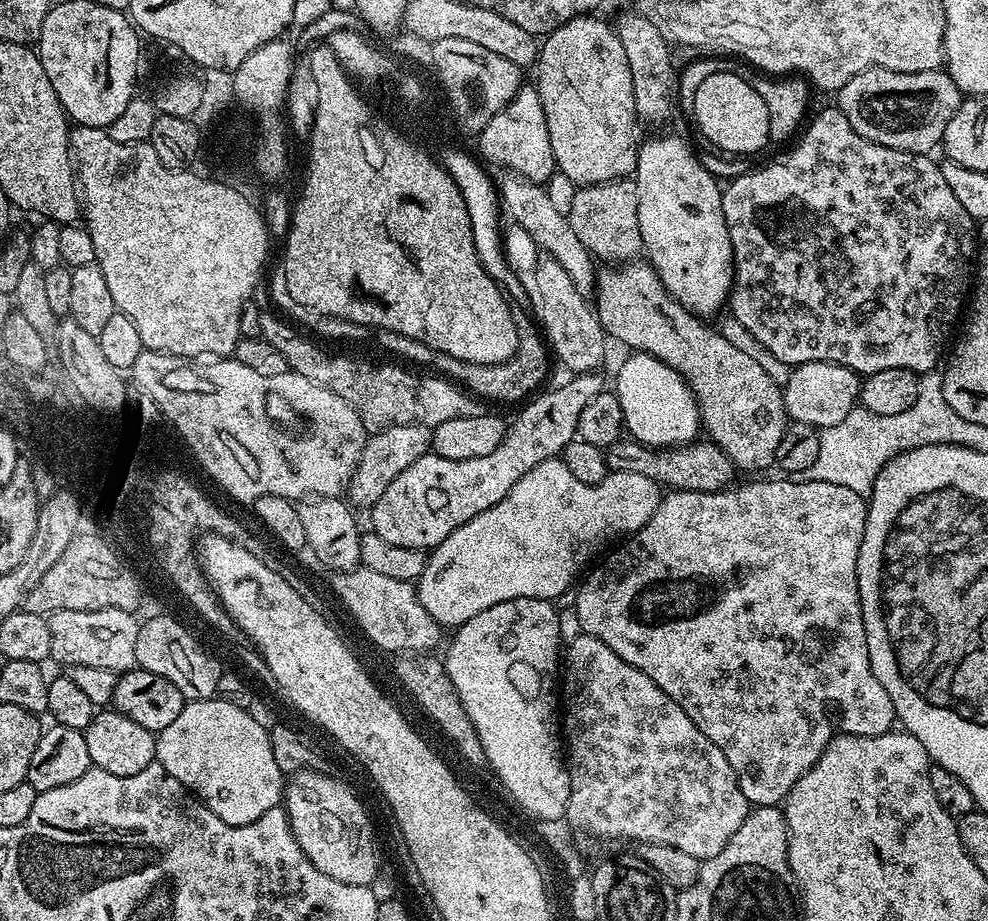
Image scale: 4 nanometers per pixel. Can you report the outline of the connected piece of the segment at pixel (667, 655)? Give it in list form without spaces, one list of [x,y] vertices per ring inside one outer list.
[[[752,478],[749,484],[737,483],[718,492],[669,491],[661,499],[658,510],[654,510],[650,522],[631,533],[617,552],[609,551],[583,577],[584,585],[582,580],[575,589],[574,613],[583,635],[597,636],[606,642],[614,654],[621,656],[630,666],[642,670],[646,678],[650,678],[669,698],[678,702],[682,710],[686,710],[698,730],[702,730],[702,734],[706,734],[706,738],[710,738],[710,742],[714,742],[714,746],[726,754],[726,762],[730,762],[738,786],[749,805],[776,806],[787,796],[794,782],[798,782],[798,778],[802,778],[802,774],[806,774],[806,770],[818,762],[835,736],[877,736],[893,731],[897,719],[890,694],[882,690],[882,682],[874,678],[874,670],[870,666],[860,587],[856,577],[858,554],[868,521],[868,500],[834,482],[799,478],[760,479],[764,478]]]

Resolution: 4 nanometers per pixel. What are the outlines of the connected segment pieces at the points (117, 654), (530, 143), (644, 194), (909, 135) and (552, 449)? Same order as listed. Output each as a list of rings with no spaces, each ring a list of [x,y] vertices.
[[[103,608],[93,612],[57,612],[51,617],[52,656],[71,666],[103,666],[117,674],[136,668],[134,646],[138,642],[139,619],[131,612],[117,608]]]
[[[535,86],[521,87],[507,106],[478,133],[480,152],[492,164],[508,168],[509,173],[521,176],[535,184],[547,185],[552,173],[557,171],[554,150],[550,150],[550,130],[546,130],[546,110],[542,110],[542,98],[538,98]]]
[[[656,136],[653,140],[645,139],[640,146],[640,152],[636,156],[636,170],[634,173],[636,181],[636,189],[638,190],[638,226],[642,230],[642,242],[644,243],[644,252],[646,253],[647,263],[658,274],[658,278],[662,282],[662,286],[683,308],[687,308],[689,312],[693,312],[695,316],[701,318],[712,318],[720,307],[729,303],[732,295],[732,278],[734,275],[734,265],[732,262],[732,243],[730,242],[730,234],[726,226],[726,218],[722,214],[722,198],[724,197],[721,185],[717,177],[712,176],[706,170],[706,166],[702,166],[702,162],[696,156],[695,151],[680,136]]]
[[[867,68],[862,74],[854,74],[846,86],[838,89],[838,107],[840,113],[862,134],[862,138],[878,142],[882,146],[897,148],[903,152],[931,153],[931,148],[944,139],[946,122],[954,118],[954,110],[958,110],[962,99],[959,86],[955,84],[947,71],[935,72],[895,72],[885,68]]]
[[[599,371],[581,372],[573,375],[569,384],[564,384],[561,388],[554,389],[553,392],[541,391],[539,395],[532,398],[537,398],[537,400],[529,399],[523,405],[525,408],[517,414],[516,421],[507,425],[502,442],[498,442],[498,446],[494,446],[494,450],[490,450],[490,454],[482,454],[480,458],[466,458],[465,460],[451,460],[435,454],[425,454],[419,456],[414,462],[410,462],[410,466],[406,466],[406,470],[393,476],[384,485],[384,489],[380,491],[379,496],[371,505],[371,531],[376,532],[378,538],[382,538],[394,546],[421,550],[437,548],[445,538],[454,534],[454,530],[458,530],[458,526],[470,522],[470,518],[490,510],[490,506],[494,506],[498,502],[502,502],[502,498],[506,498],[506,494],[510,494],[512,487],[526,474],[530,474],[530,470],[534,470],[534,466],[538,466],[543,460],[559,457],[563,453],[564,447],[576,436],[578,418],[581,410],[586,406],[586,402],[590,402],[598,393],[605,391],[606,384],[600,375]]]

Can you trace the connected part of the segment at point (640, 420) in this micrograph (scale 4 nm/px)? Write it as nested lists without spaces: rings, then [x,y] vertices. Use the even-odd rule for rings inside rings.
[[[632,352],[624,360],[624,365],[616,372],[616,385],[614,391],[618,402],[622,406],[624,426],[627,435],[646,444],[649,448],[671,448],[681,444],[691,444],[701,435],[700,408],[696,405],[696,396],[691,386],[676,373],[675,368],[666,366],[656,356],[648,352]]]

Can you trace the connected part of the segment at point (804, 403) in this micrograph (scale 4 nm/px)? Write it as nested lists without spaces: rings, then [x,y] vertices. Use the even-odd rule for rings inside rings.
[[[829,360],[806,362],[791,369],[788,381],[783,381],[784,411],[789,421],[798,424],[809,424],[821,430],[838,426],[846,414],[857,407],[860,399],[861,377],[854,370]]]

